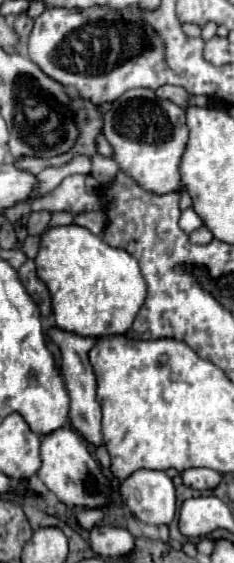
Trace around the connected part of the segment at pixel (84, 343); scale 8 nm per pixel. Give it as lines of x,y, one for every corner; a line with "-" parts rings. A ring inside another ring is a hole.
51,329
49,335
59,345
61,355
63,355
61,371
63,371
63,379
65,379
65,385
67,385
67,391
71,397
71,427
81,435
83,441
87,441
93,449
97,449
97,447
105,445
105,441
103,441
103,433
101,433
101,405
95,397
95,375
93,375
93,369
87,359
87,353
89,353
91,345
95,345
95,339
79,337
75,333
67,333
61,329

